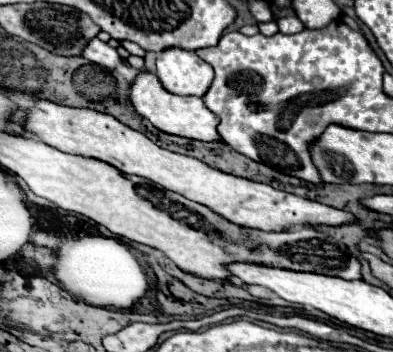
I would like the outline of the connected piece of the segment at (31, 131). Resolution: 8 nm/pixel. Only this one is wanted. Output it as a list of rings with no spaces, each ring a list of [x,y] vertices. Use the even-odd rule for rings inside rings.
[[[36,98],[34,108],[26,110],[26,120],[22,120],[22,124],[28,136],[36,136],[48,146],[54,146],[66,154],[102,160],[118,168],[122,174],[148,178],[160,184],[162,188],[178,192],[186,196],[188,200],[196,200],[208,206],[210,210],[214,210],[216,214],[228,218],[230,222],[246,226],[246,228],[256,228],[264,232],[284,232],[294,226],[316,228],[316,226],[344,226],[344,224],[358,222],[356,216],[350,212],[336,210],[332,206],[324,206],[320,202],[276,190],[262,182],[236,178],[232,174],[206,166],[204,162],[196,158],[164,150],[156,146],[142,132],[136,132],[128,128],[126,124],[118,122],[114,116],[102,114],[90,108],[68,108],[68,106],[60,106],[60,104]]]

